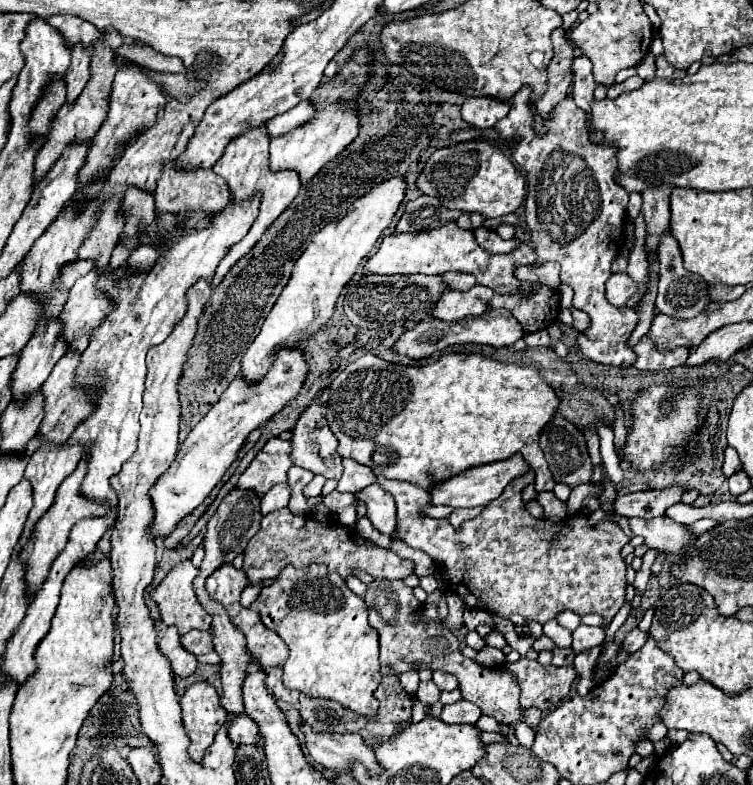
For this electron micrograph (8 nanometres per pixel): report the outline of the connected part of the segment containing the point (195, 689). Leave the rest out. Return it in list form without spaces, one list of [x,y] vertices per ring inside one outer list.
[[[208,682],[188,686],[180,698],[182,724],[190,738],[188,754],[194,762],[202,762],[204,752],[212,746],[216,732],[226,722],[226,710],[220,706],[220,696]]]

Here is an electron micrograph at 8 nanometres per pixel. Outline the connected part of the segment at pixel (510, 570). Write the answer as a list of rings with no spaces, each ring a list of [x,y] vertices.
[[[532,468],[526,474],[514,478],[514,482],[506,486],[500,498],[492,500],[480,516],[464,522],[460,530],[454,530],[454,526],[448,520],[434,520],[428,516],[424,518],[420,514],[420,510],[428,506],[426,490],[408,482],[378,478],[378,484],[396,500],[398,530],[402,540],[412,548],[424,550],[430,558],[434,558],[438,566],[446,568],[448,588],[456,592],[468,608],[480,608],[504,618],[508,618],[510,614],[522,614],[524,618],[534,618],[540,624],[552,620],[558,612],[572,610],[578,616],[600,614],[604,618],[602,626],[608,626],[614,614],[626,602],[626,562],[622,558],[622,548],[630,542],[630,538],[620,530],[620,526],[616,526],[610,520],[600,522],[596,528],[588,526],[588,516],[584,514],[576,514],[572,518],[572,526],[568,526],[566,522],[550,524],[548,520],[532,518],[524,510],[522,502],[522,490],[530,482],[534,482]]]

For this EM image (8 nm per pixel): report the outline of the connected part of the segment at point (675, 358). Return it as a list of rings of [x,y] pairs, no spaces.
[[[642,336],[638,340],[638,344],[634,346],[634,352],[638,354],[634,368],[638,370],[648,370],[648,372],[656,372],[656,370],[668,370],[674,366],[682,366],[690,354],[690,350],[686,346],[674,348],[674,350],[666,350],[660,352],[654,342],[650,342],[650,338]]]

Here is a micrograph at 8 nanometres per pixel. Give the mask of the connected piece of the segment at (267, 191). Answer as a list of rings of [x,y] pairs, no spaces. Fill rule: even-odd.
[[[264,124],[258,126],[258,128],[246,130],[246,132],[238,134],[236,138],[230,140],[230,144],[226,146],[222,158],[212,166],[214,172],[218,176],[222,176],[228,182],[228,186],[232,186],[232,196],[236,200],[250,198],[254,194],[254,190],[262,192],[262,204],[260,204],[258,218],[254,220],[248,234],[238,244],[234,244],[230,248],[226,258],[222,258],[222,262],[220,262],[218,270],[216,270],[212,286],[218,286],[220,280],[228,274],[230,266],[234,266],[242,256],[246,256],[250,252],[250,248],[254,248],[254,244],[260,240],[264,230],[282,214],[282,210],[286,210],[286,206],[296,198],[296,194],[300,190],[300,176],[294,170],[278,170],[278,172],[270,170],[270,166],[268,166],[268,144],[270,144],[270,136],[268,136],[268,130],[266,130]]]

